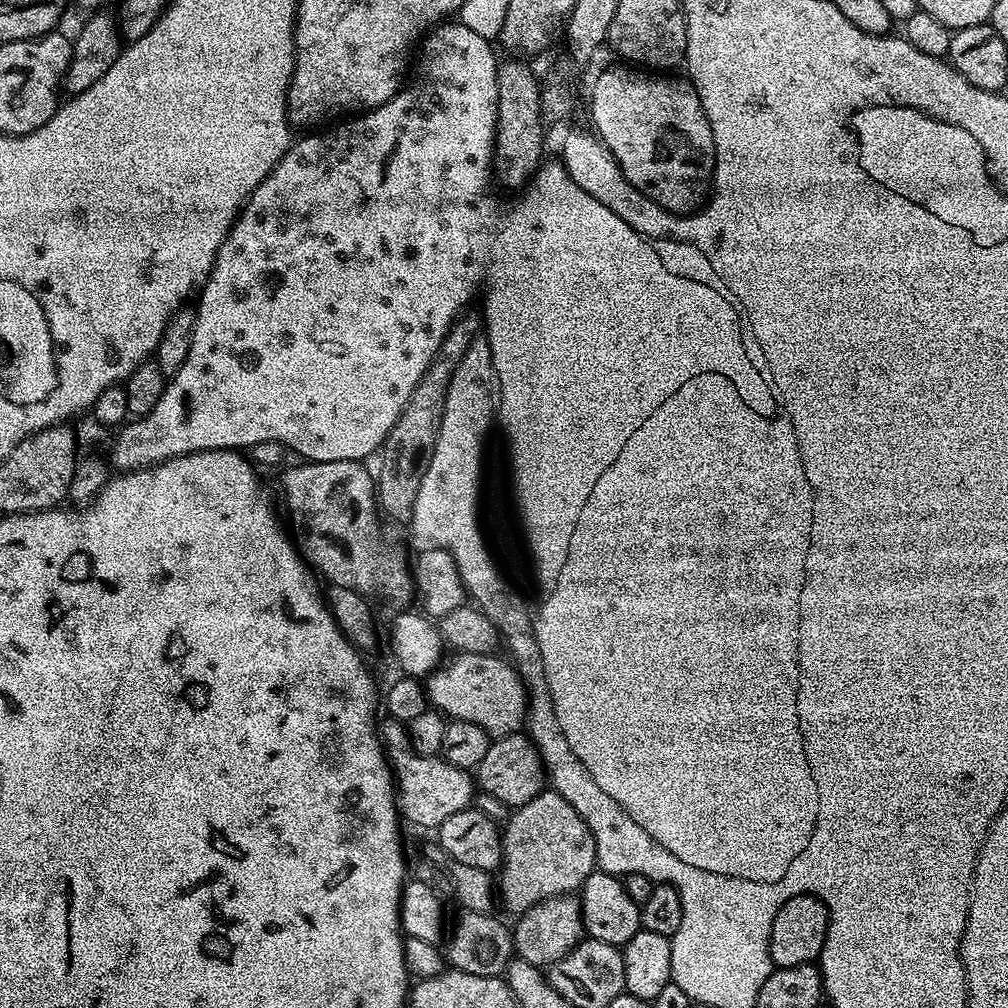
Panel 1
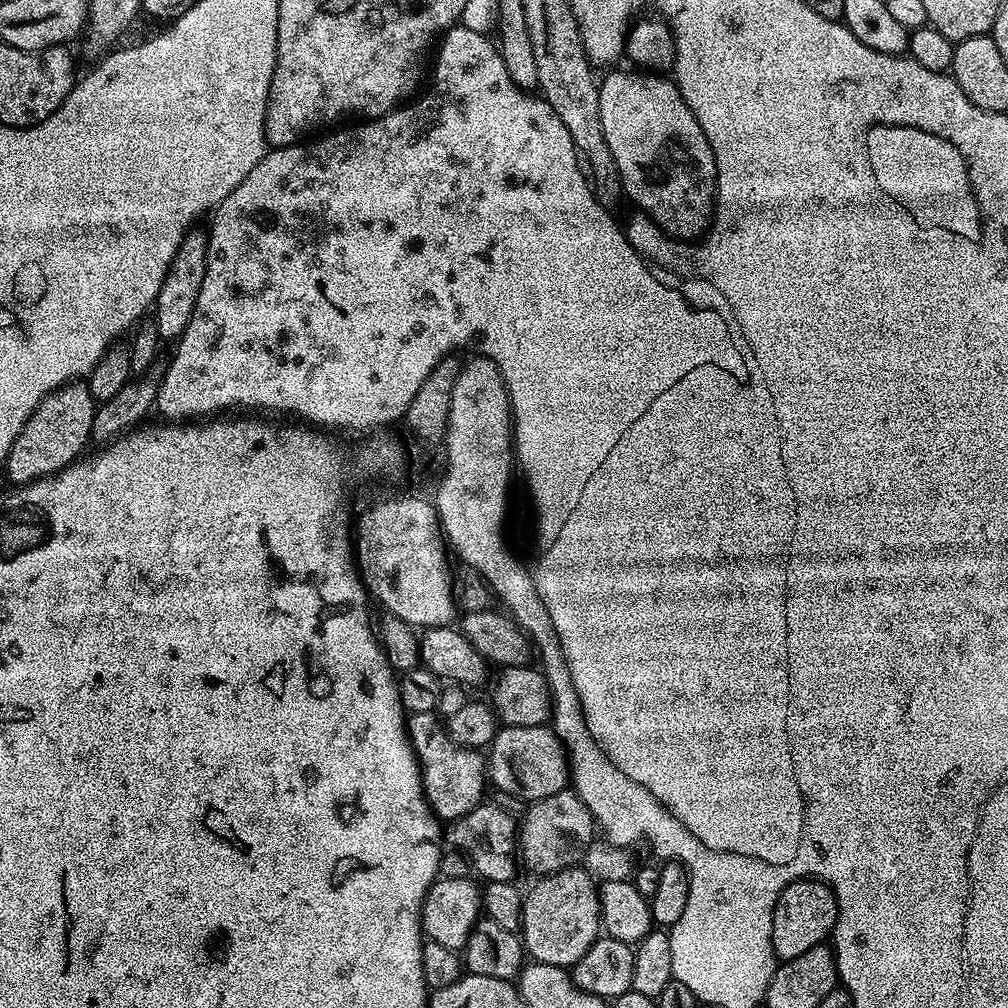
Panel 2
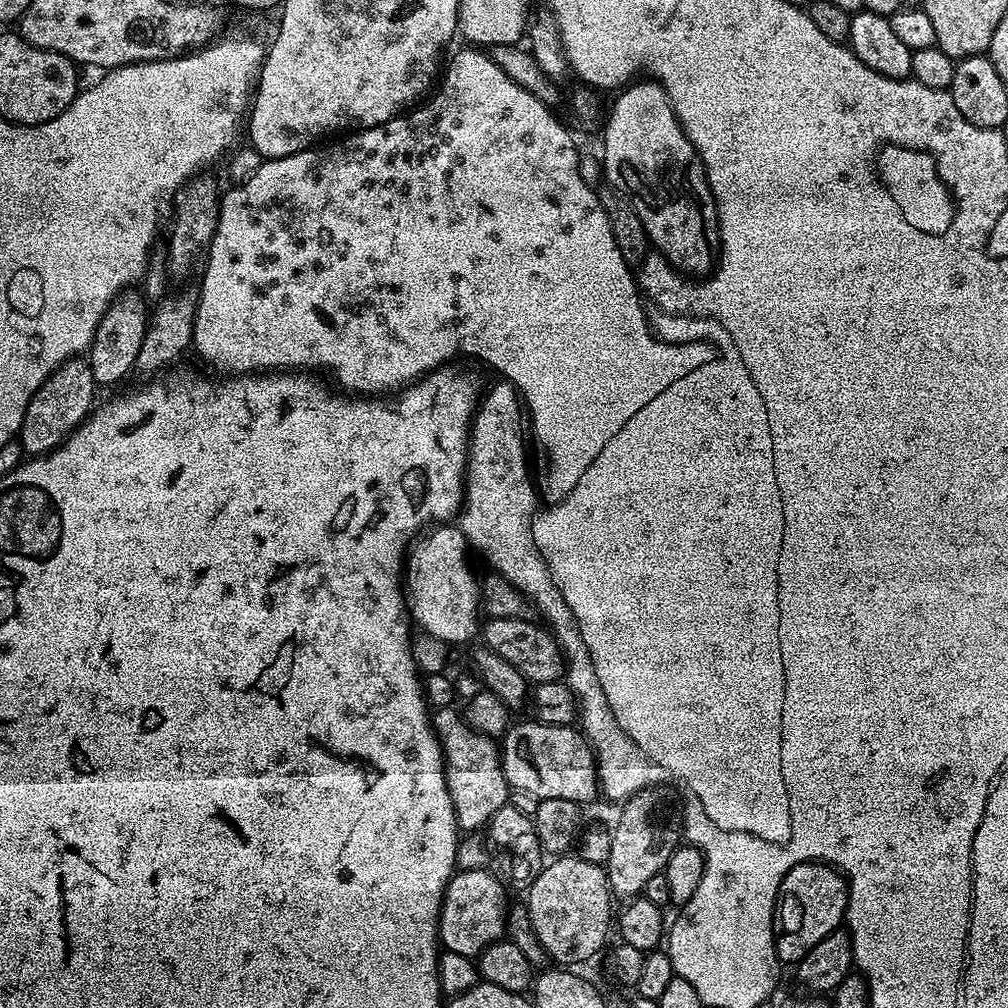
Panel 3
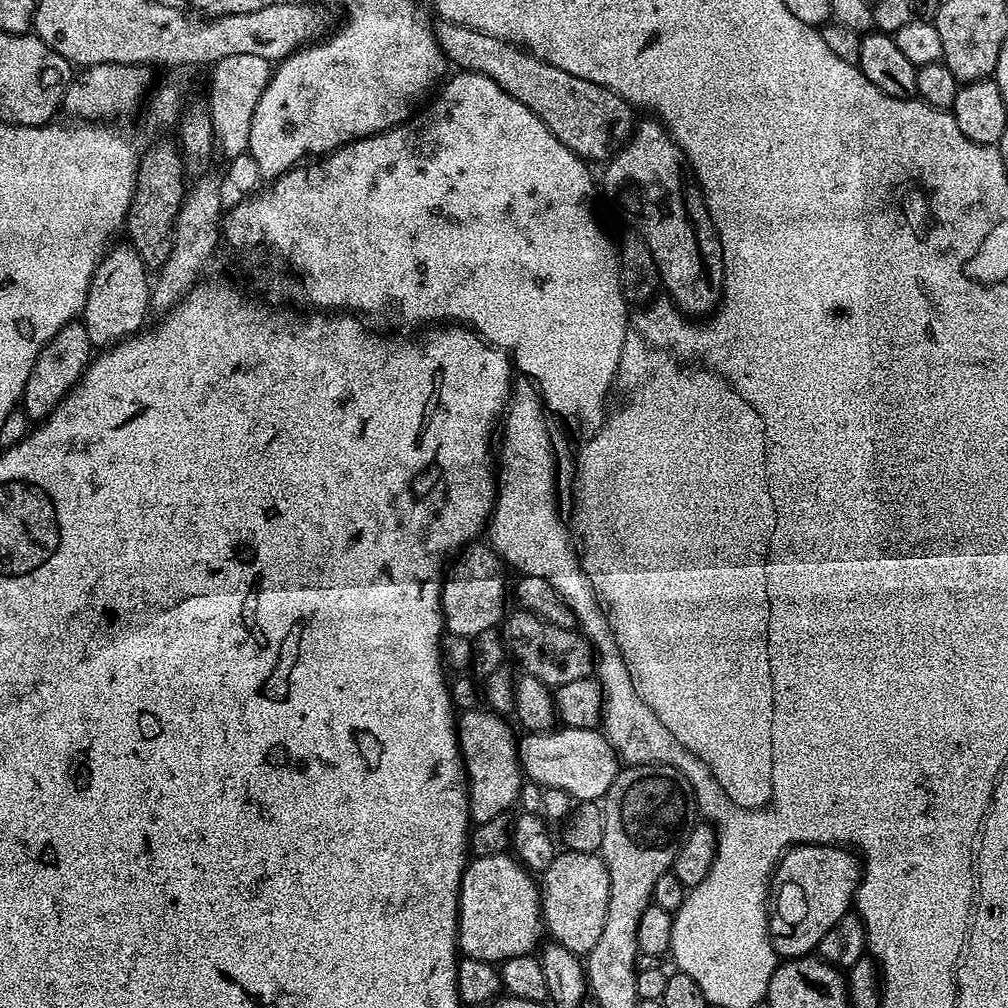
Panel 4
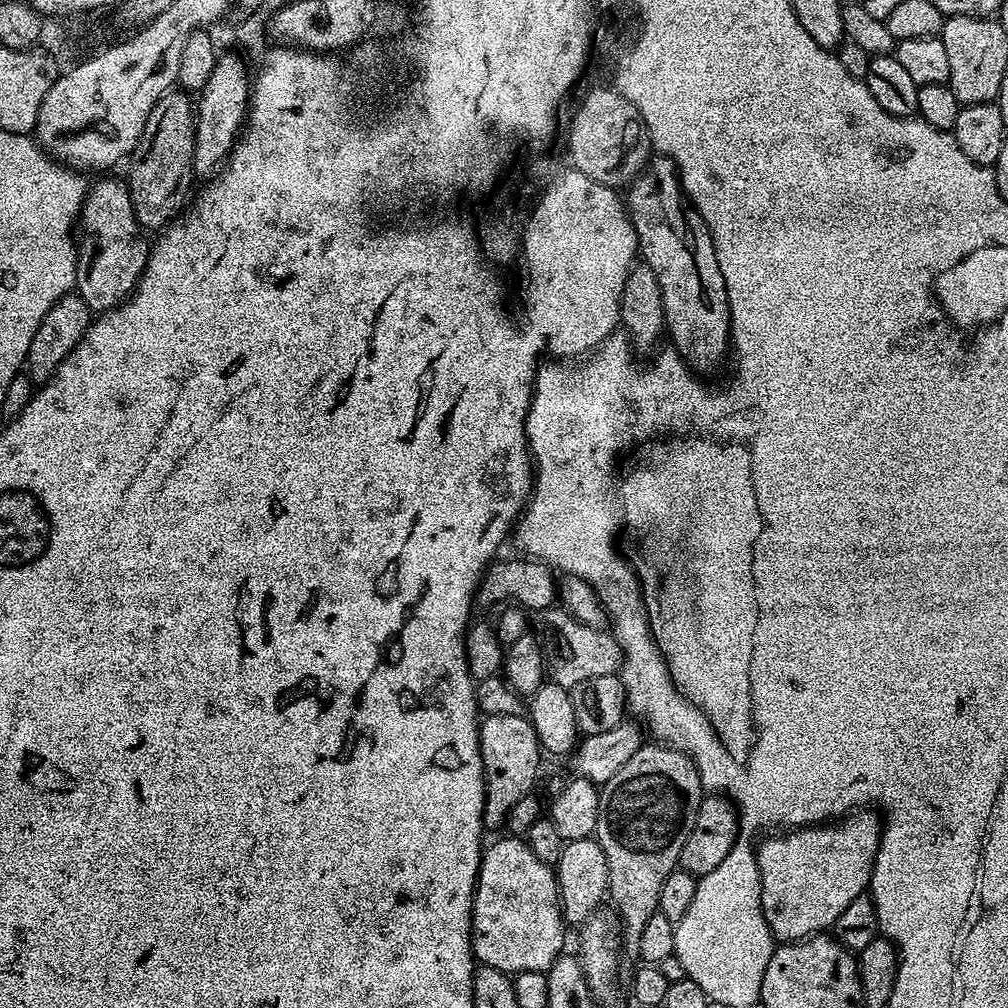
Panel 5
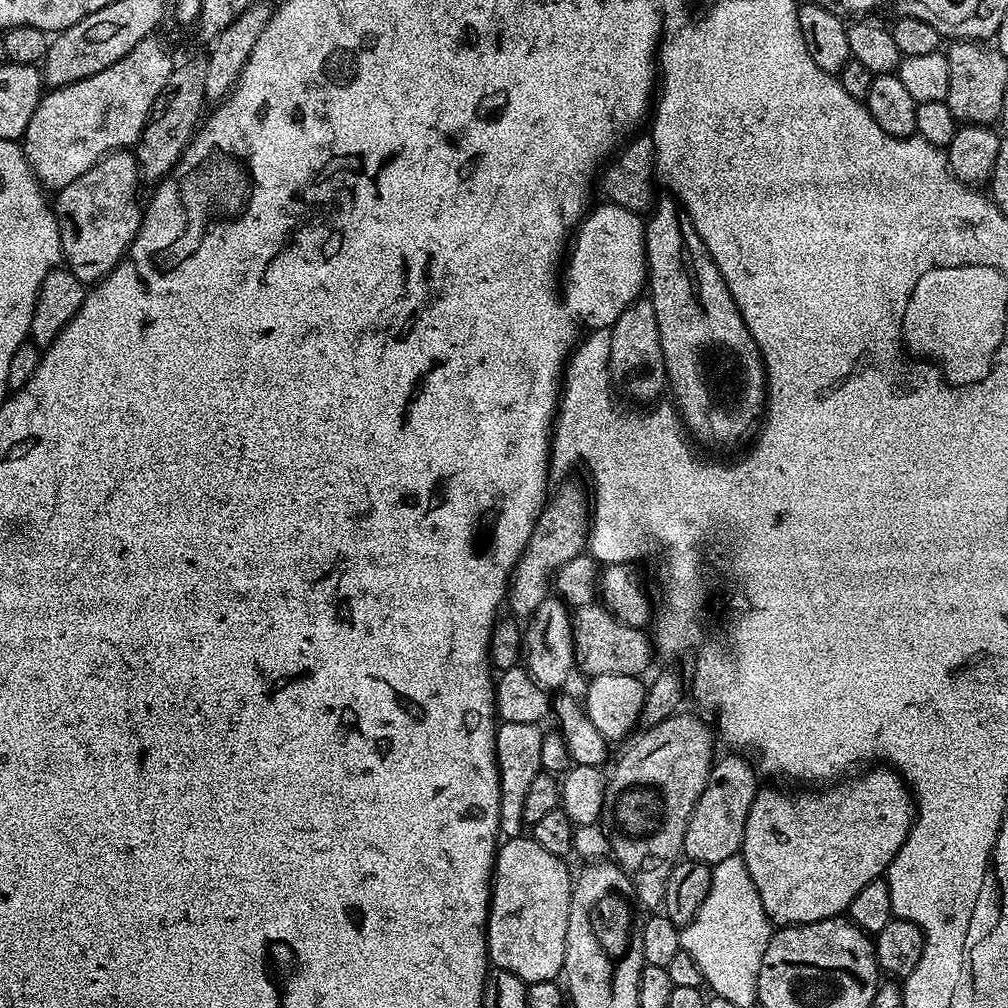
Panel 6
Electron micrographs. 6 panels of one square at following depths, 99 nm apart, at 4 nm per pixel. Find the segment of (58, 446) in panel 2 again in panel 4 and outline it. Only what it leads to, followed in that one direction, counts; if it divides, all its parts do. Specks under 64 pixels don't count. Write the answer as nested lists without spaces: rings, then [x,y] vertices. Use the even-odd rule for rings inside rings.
[[[73,322],[62,326],[58,334],[38,354],[38,358],[32,364],[30,378],[26,378],[26,386],[22,397],[22,407],[28,415],[29,421],[39,422],[45,420],[62,398],[80,380],[80,375],[88,369],[92,363],[94,346],[90,342],[90,334],[86,334],[86,326],[83,322]]]

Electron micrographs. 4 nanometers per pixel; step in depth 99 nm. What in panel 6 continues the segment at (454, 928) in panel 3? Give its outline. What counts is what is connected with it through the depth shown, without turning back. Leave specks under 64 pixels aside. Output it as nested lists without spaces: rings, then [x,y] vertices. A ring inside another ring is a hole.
[[[521,834],[505,839],[496,850],[496,864],[492,867],[492,900],[488,904],[488,958],[491,967],[510,970],[518,978],[522,978],[527,985],[534,982],[546,982],[556,980],[564,970],[564,955],[566,954],[566,918],[570,914],[570,898],[572,897],[572,886],[574,883],[573,873],[568,873],[565,857],[550,854],[543,846],[538,846],[531,835]]]

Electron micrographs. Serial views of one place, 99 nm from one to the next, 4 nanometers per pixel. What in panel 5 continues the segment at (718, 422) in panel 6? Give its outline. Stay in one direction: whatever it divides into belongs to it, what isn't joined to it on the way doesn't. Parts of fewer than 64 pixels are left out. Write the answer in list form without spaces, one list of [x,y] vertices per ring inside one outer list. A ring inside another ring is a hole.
[[[657,155],[643,172],[632,179],[626,188],[626,207],[628,216],[636,231],[636,242],[643,263],[658,274],[658,286],[662,286],[662,306],[664,307],[664,326],[671,347],[680,353],[688,367],[697,373],[705,374],[720,364],[723,356],[730,352],[732,323],[730,322],[730,306],[726,282],[722,278],[722,270],[718,266],[718,258],[714,250],[714,242],[710,238],[710,230],[696,209],[686,203],[684,190],[680,186],[680,177],[676,174],[676,164],[669,156]]]

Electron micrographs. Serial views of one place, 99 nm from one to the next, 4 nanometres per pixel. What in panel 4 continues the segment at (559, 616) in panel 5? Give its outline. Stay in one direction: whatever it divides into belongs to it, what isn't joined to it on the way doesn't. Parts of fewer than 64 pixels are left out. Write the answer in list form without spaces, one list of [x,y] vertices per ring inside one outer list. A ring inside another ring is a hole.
[[[516,610],[511,616],[512,613],[503,621],[503,637],[507,651],[516,655],[527,675],[549,686],[578,682],[593,675],[594,648],[579,631],[560,629],[530,611]]]

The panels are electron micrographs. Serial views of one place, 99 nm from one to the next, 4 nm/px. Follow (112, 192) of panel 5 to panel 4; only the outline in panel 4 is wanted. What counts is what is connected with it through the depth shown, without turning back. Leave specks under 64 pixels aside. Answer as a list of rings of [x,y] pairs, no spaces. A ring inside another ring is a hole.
[[[134,247],[115,248],[105,252],[103,260],[97,264],[82,313],[86,334],[90,334],[90,342],[100,350],[126,340],[129,336],[135,336],[145,327],[144,319],[150,316],[152,302],[150,269]]]

